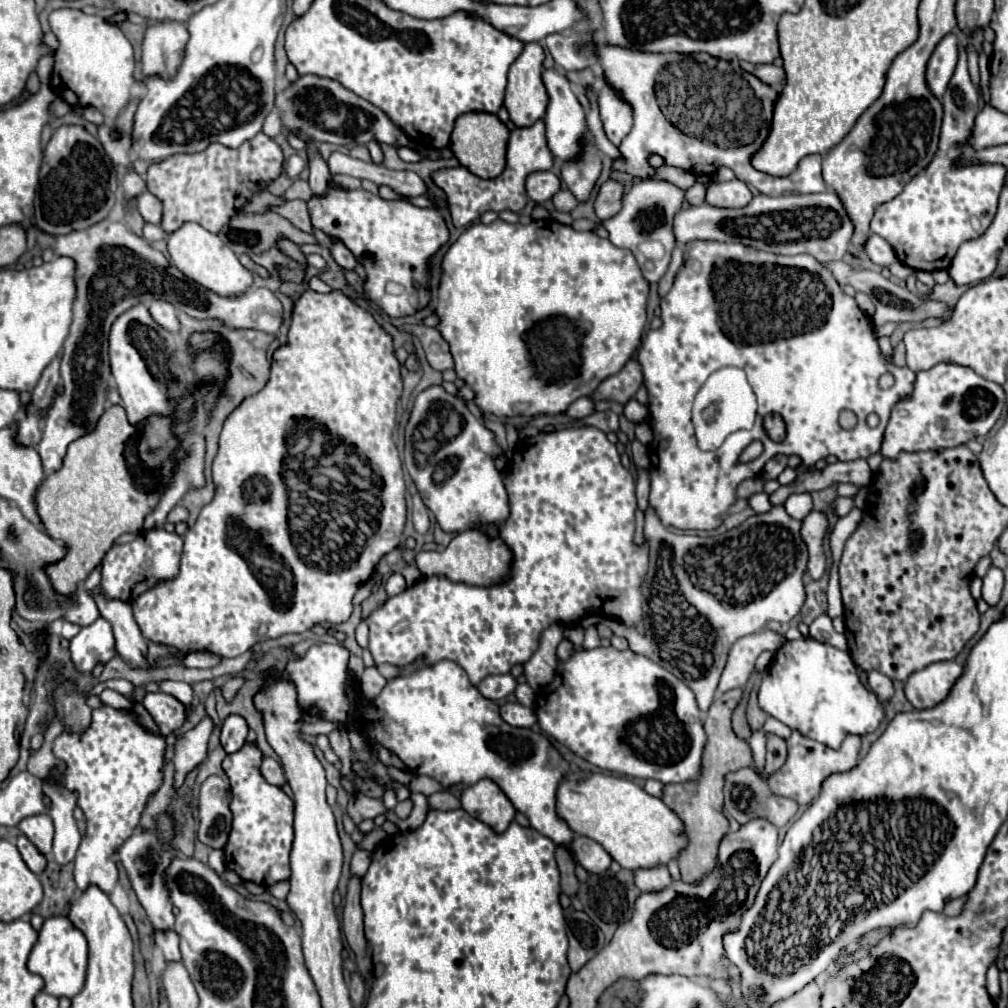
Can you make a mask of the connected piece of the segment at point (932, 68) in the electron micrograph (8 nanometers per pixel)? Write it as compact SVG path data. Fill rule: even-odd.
M954 33L946 35L938 47L934 49L932 57L926 65L926 83L932 95L942 99L946 85L954 73L954 65L958 61L958 37Z

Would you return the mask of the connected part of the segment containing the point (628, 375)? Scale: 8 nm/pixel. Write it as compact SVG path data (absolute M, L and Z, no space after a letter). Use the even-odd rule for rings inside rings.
M630 359L616 375L604 379L592 393L592 401L628 403L642 385L642 369L636 359Z

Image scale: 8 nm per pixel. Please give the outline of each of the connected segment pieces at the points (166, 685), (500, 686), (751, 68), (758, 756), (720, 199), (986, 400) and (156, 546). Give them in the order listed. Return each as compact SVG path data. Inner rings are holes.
M164 679L164 681L160 681L158 685L160 685L160 691L164 691L164 693L176 697L178 701L182 701L182 703L186 703L186 705L192 703L192 697L194 697L194 695L192 695L192 687L190 687L188 683Z
M506 673L506 675L490 675L490 677L486 677L486 679L482 679L478 683L478 691L484 697L492 699L492 701L504 699L506 695L510 695L514 691L514 687L516 687L516 679L510 673Z
M742 63L742 69L756 75L760 81L764 81L766 85L782 91L786 85L786 71L784 67L776 67L776 65L752 65L752 63Z
M760 729L760 731L754 731L750 741L748 741L750 749L752 749L752 759L754 759L754 767L762 769L764 767L764 755L766 755L766 731Z
M732 179L726 183L712 183L706 201L718 207L746 207L752 201L752 193L744 181Z
M950 361L936 363L930 369L918 371L912 393L892 407L880 453L882 457L898 457L902 451L938 451L986 435L1000 417L1004 399L1000 385L980 377L970 367Z
M150 529L148 537L138 537L130 543L124 545L114 545L100 569L100 587L106 595L106 599L118 599L132 603L138 599L144 591L154 587L158 581L172 579L178 575L178 565L180 565L180 555L182 555L182 537L176 533L168 533L166 529Z

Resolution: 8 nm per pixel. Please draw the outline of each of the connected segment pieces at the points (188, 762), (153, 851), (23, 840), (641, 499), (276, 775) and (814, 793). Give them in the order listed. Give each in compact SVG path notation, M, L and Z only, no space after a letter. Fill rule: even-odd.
M206 715L194 729L176 737L174 743L174 789L178 789L188 773L208 757L208 739L214 731L214 721Z
M164 811L154 819L154 829L152 831L142 831L134 833L120 849L118 849L118 859L126 869L126 875L132 883L132 889L136 891L136 897L144 911L148 913L150 923L154 929L172 929L174 925L174 913L172 913L172 901L170 901L170 891L166 887L166 869L170 867L174 859L174 845L172 839L176 835L176 819L174 813Z
M24 835L18 837L18 843L16 843L16 845L18 845L18 851L20 851L22 859L24 859L26 865L30 867L30 871L34 871L36 875L40 875L40 873L46 869L48 857L42 855L42 853L28 841L28 837L24 837Z
M638 469L638 483L636 483L636 497L640 511L648 509L648 491L650 491L650 473L646 469Z
M264 757L264 759L262 759L262 765L260 765L260 773L262 773L262 777L264 777L268 783L272 783L272 785L282 787L282 785L286 783L282 765L280 765L276 759Z
M792 731L792 735L788 737L788 759L778 771L774 771L766 777L766 785L770 787L770 791L774 795L788 797L798 803L812 803L818 797L822 783L832 773L850 771L858 763L858 751L860 751L860 737L858 735L846 735L840 749L830 749L814 739L804 737L800 731Z

